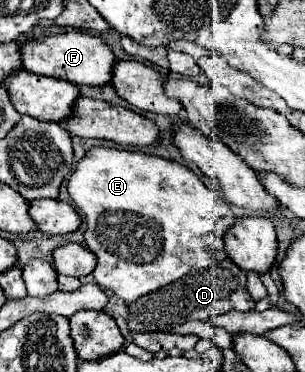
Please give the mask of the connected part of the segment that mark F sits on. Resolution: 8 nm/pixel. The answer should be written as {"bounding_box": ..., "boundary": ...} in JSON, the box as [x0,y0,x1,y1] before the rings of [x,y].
{"bounding_box":[21,30,115,86],"boundary":[[[69,30],[61,34],[47,34],[33,40],[25,40],[21,44],[21,66],[27,72],[39,76],[61,78],[73,84],[89,84],[89,86],[103,86],[111,80],[115,56],[107,44],[103,44],[97,36]]]}

